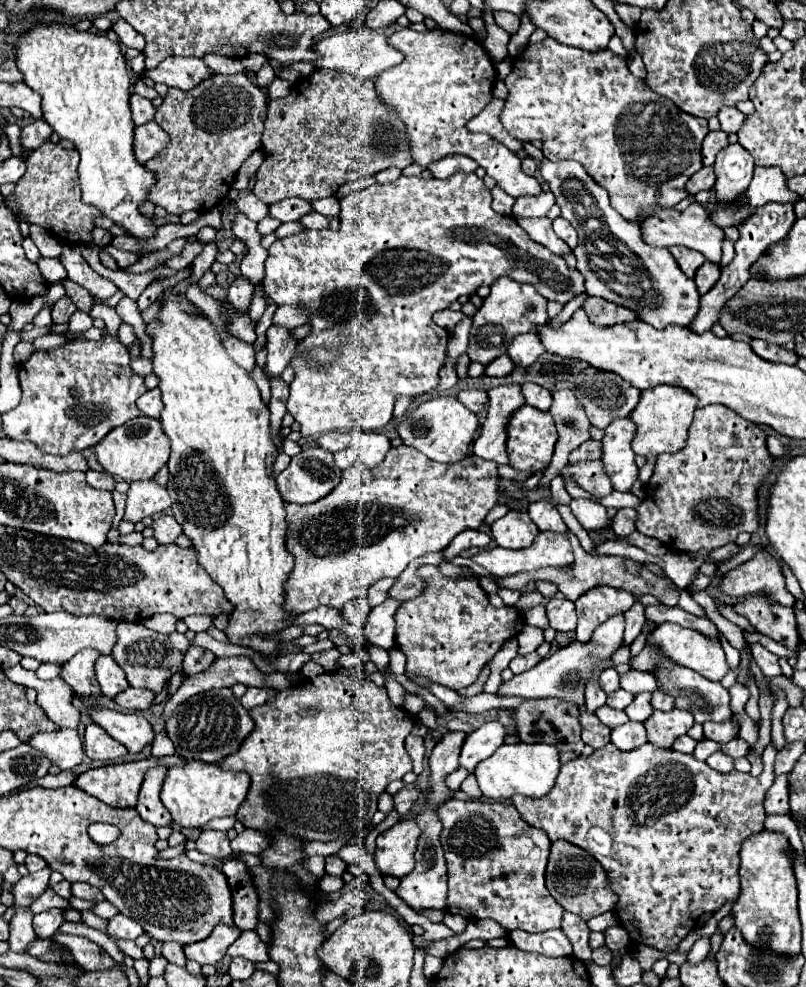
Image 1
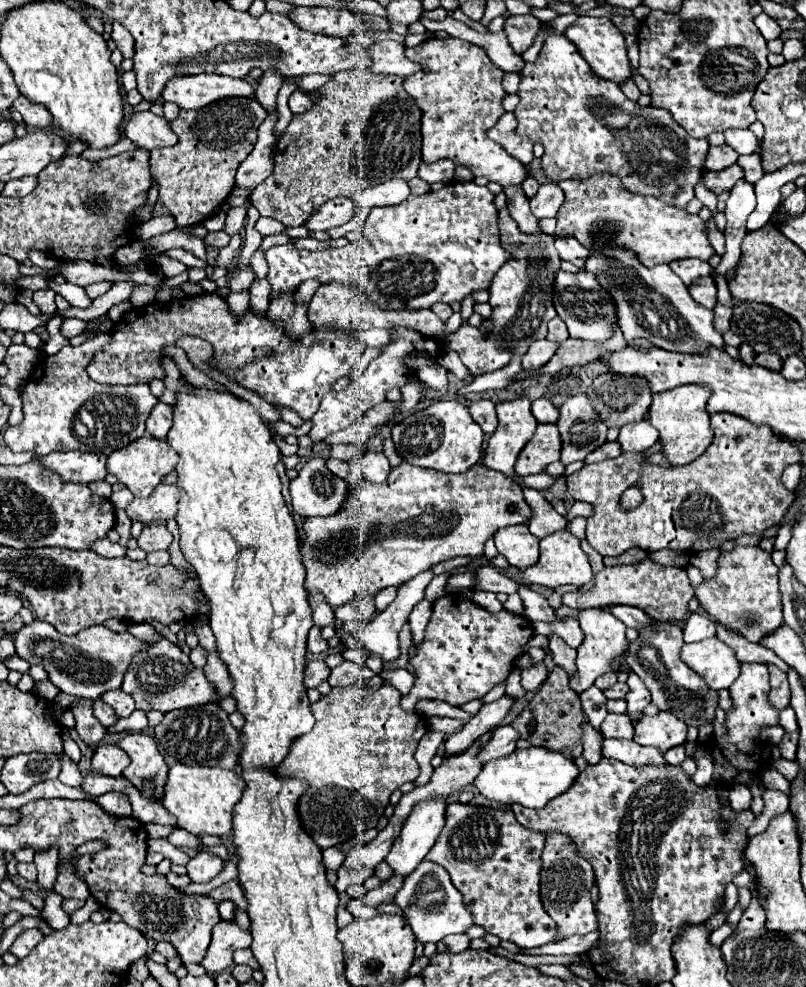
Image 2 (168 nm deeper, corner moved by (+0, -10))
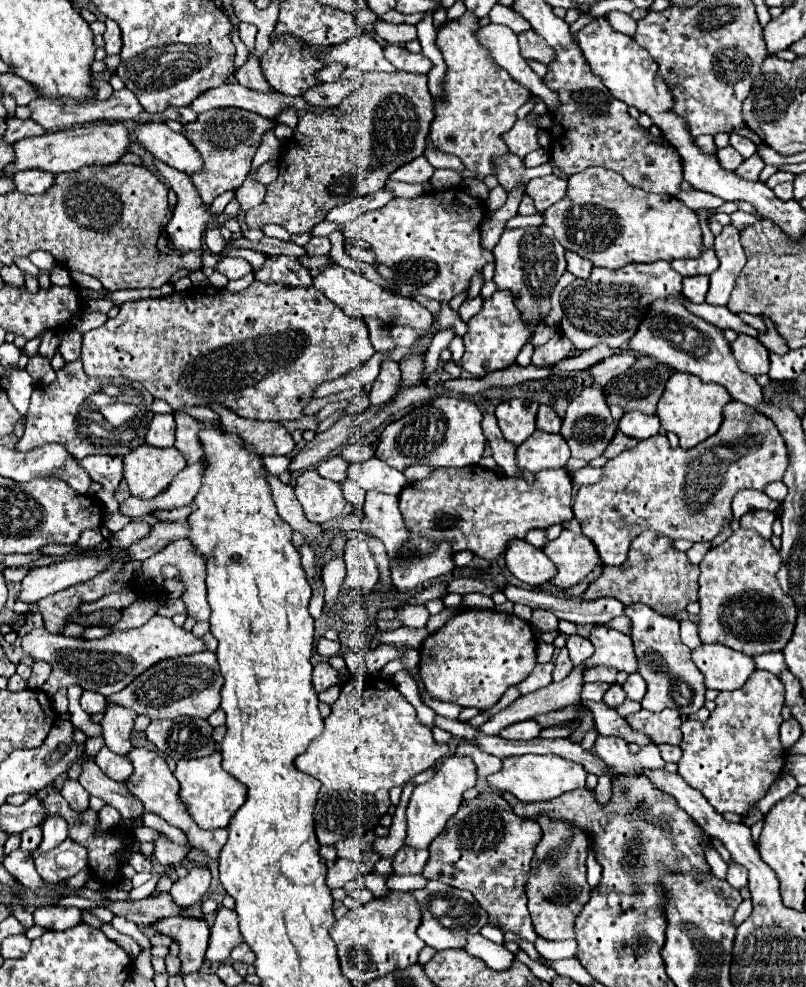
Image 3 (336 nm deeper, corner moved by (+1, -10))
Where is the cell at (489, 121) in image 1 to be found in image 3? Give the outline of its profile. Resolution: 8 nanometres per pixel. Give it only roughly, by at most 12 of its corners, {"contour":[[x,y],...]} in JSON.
{"contour":[[517,120],[503,134],[509,152],[525,158],[539,150],[539,128]]}

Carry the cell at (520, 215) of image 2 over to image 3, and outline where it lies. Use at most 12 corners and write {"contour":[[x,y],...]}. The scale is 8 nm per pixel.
{"contour":[[515,154],[495,156],[495,176],[511,192],[519,182],[551,174],[553,162],[525,168]]}

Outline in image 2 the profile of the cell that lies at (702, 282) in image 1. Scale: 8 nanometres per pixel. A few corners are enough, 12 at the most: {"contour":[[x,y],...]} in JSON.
{"contour":[[710,276],[688,286],[704,308],[716,304],[716,284]]}

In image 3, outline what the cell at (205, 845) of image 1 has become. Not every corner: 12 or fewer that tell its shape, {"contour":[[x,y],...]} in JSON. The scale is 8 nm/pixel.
{"contour":[[191,868],[169,894],[187,910],[205,896],[211,872]]}

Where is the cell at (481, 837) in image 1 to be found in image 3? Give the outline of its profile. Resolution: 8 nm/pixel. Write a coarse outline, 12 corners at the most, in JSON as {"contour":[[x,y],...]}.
{"contour":[[499,792],[465,800],[427,880],[469,890],[535,942],[525,884],[541,840]]}

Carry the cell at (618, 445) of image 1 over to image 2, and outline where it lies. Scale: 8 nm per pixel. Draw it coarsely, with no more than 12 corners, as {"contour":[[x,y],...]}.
{"contour":[[646,420],[620,428],[622,452],[644,452],[658,440]]}

